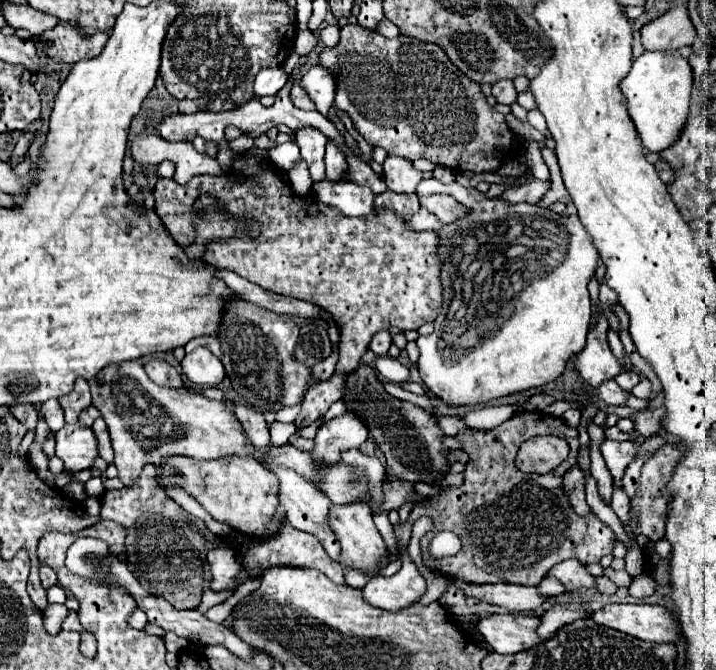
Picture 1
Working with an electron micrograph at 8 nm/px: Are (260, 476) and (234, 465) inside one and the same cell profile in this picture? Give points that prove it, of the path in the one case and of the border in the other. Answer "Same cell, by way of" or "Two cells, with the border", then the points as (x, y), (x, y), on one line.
Same cell, by way of (246, 478)

